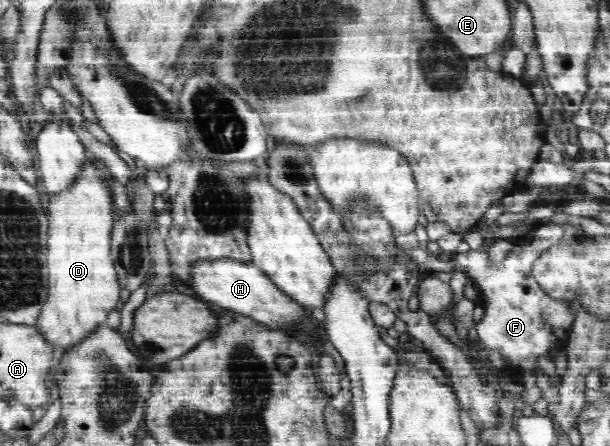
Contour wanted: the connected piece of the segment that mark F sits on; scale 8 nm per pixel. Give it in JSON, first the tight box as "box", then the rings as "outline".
{"box":[454,222,573,376],"outline":[[[548,222],[541,228],[537,226],[537,230],[533,227],[527,230],[521,238],[521,246],[515,244],[501,262],[491,262],[488,254],[478,249],[456,253],[454,259],[459,268],[465,268],[473,276],[487,300],[485,316],[475,324],[473,335],[487,349],[501,352],[509,364],[521,366],[520,376],[533,370],[539,356],[549,354],[549,350],[552,354],[565,351],[569,344],[569,340],[565,340],[569,338],[573,324],[569,304],[555,302],[558,298],[547,296],[532,276],[532,266],[538,256],[554,247],[561,238],[563,226],[553,226]]]}

